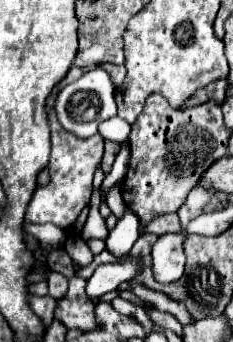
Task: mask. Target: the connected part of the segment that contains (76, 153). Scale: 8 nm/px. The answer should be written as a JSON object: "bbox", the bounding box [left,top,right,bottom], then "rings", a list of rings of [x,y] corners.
{"bbox":[25,110,103,228],"rings":[[[49,110],[49,126],[51,139],[51,153],[49,158],[49,174],[51,182],[47,186],[37,186],[31,202],[27,206],[25,220],[31,224],[45,224],[53,222],[59,228],[71,228],[79,212],[89,204],[91,200],[91,184],[93,184],[93,174],[103,158],[103,138],[99,134],[81,140],[75,134],[67,132],[57,116],[55,110]]]}

